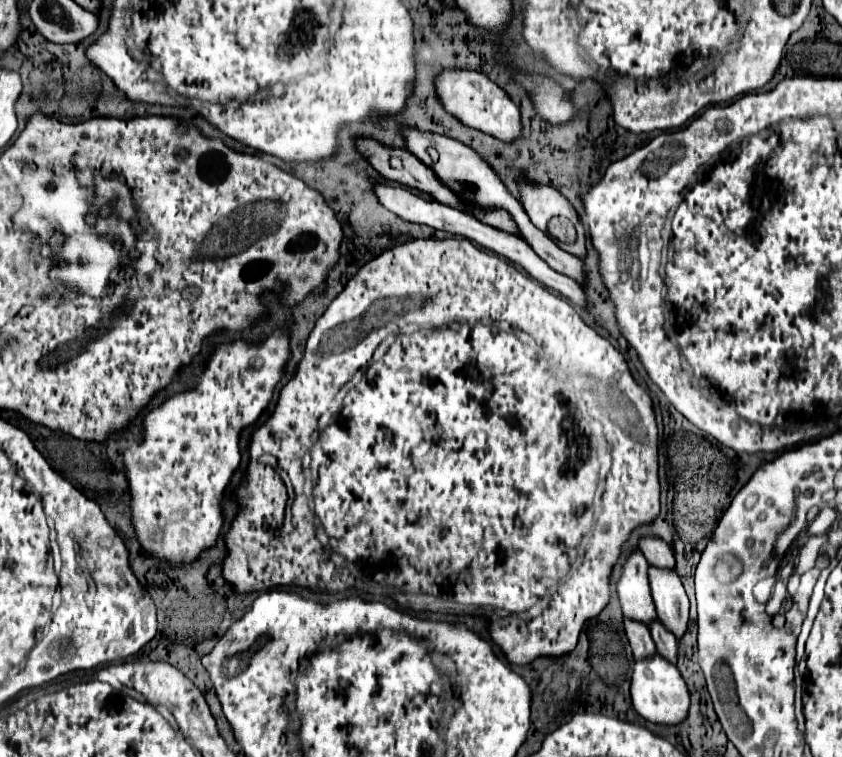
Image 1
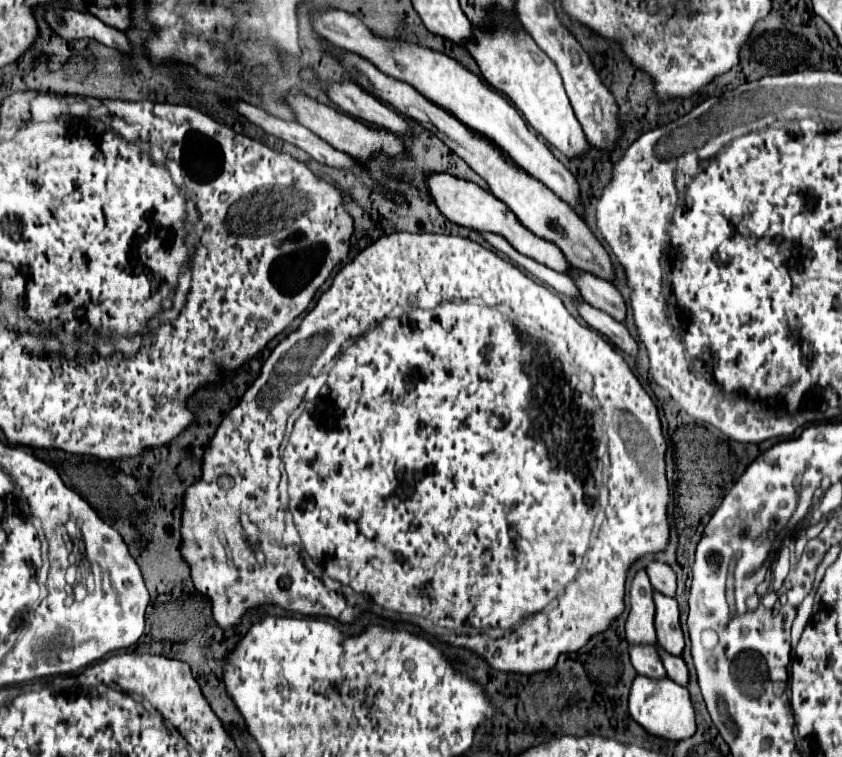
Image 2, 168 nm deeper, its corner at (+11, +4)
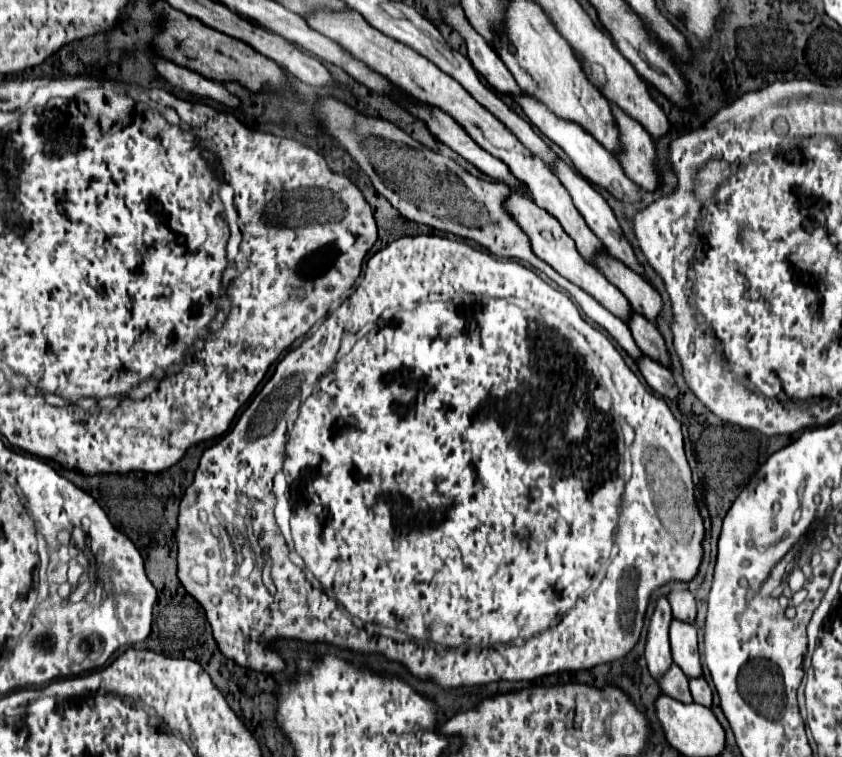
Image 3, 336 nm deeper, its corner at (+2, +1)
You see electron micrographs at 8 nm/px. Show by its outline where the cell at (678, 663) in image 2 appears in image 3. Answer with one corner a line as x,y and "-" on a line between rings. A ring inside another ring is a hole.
692,678
690,680
690,690
692,690
694,702
712,708
712,690
710,690
710,686
704,678

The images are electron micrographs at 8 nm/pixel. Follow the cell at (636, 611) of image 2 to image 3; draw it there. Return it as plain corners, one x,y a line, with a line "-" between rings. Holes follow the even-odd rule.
662,596
650,618
646,654
644,654
648,662
648,670
656,680
660,680
660,674
664,674
664,668
672,666
672,654
670,654
670,642
668,642
670,622
672,622
672,610
668,600

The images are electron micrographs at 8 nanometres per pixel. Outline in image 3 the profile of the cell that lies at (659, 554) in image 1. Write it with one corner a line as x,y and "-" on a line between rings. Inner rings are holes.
672,590
668,600
676,620
688,622
688,624
696,622
696,600
688,590

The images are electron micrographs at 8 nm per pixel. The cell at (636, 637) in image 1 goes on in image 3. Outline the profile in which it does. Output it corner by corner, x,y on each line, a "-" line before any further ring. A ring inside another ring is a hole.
672,664
672,668
660,678
660,688
670,698
676,698
680,702
694,702
690,690
688,690
688,678
676,664

